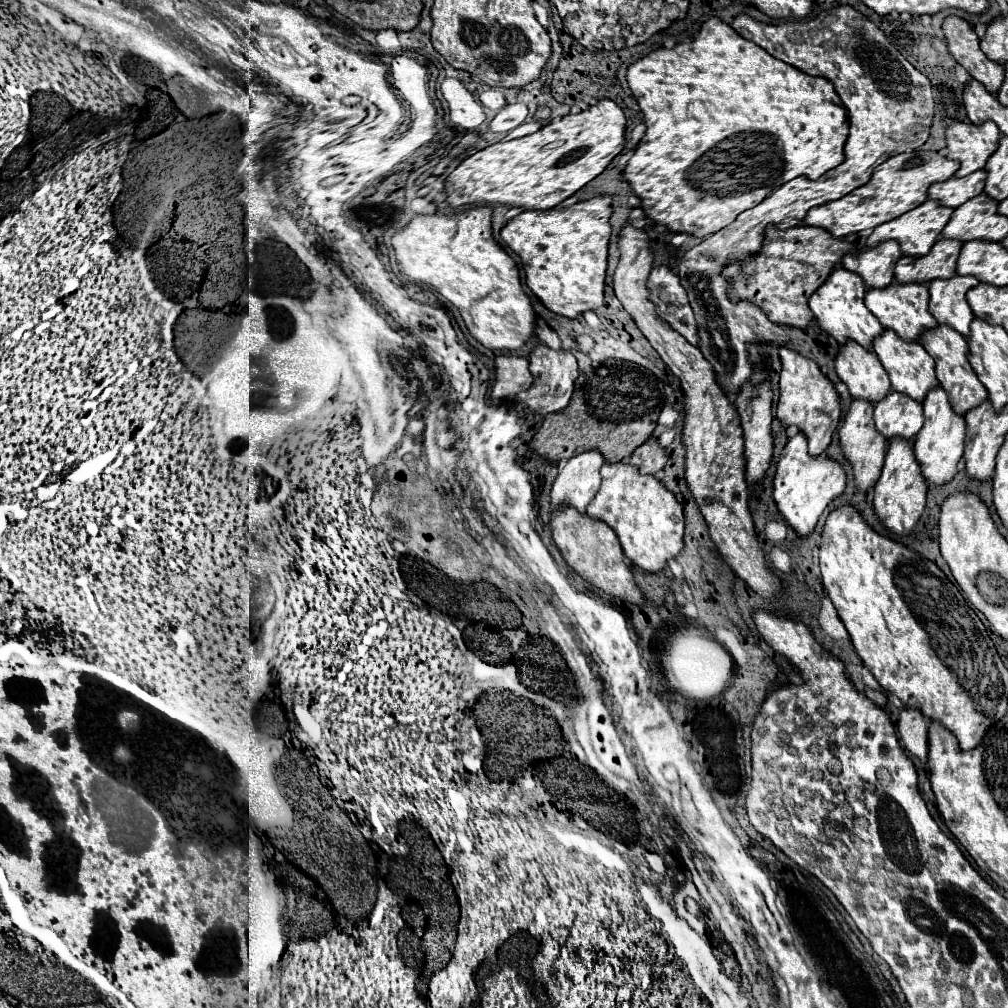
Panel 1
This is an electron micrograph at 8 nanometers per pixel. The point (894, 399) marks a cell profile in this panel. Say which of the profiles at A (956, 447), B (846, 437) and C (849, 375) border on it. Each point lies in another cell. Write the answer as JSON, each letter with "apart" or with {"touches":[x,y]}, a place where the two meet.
{"A":{"touches":[923,420]},"B":{"touches":[875,424]},"C":{"touches":[883,397]}}

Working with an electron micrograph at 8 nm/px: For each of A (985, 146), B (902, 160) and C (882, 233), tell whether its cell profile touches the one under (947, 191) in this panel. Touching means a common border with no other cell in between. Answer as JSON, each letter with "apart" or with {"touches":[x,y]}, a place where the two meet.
{"A":{"touches":[969,173]},"B":{"touches":[937,181]},"C":{"touches":[940,203]}}

